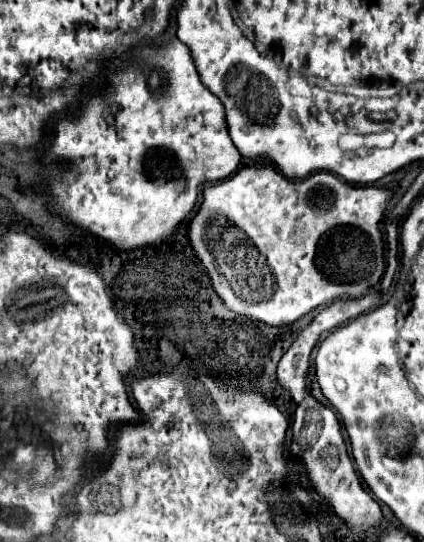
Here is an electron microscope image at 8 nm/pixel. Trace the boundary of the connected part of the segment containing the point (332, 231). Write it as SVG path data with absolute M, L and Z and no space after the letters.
M243 167L233 177L205 187L203 205L201 205L199 213L193 217L193 221L189 223L189 241L191 241L191 247L195 249L197 257L203 261L205 269L209 271L211 283L217 291L217 295L221 295L225 305L233 307L233 311L237 311L237 313L249 315L249 317L263 321L267 325L289 325L289 323L297 321L299 317L303 317L305 313L309 313L311 309L319 307L321 303L327 303L327 301L333 301L339 297L361 297L367 291L371 291L375 285L379 285L381 275L385 273L385 245L381 239L379 221L383 217L389 197L391 197L391 191L387 191L387 189L353 185L329 171L317 171L305 179L291 181L291 179L285 179L273 167Z

